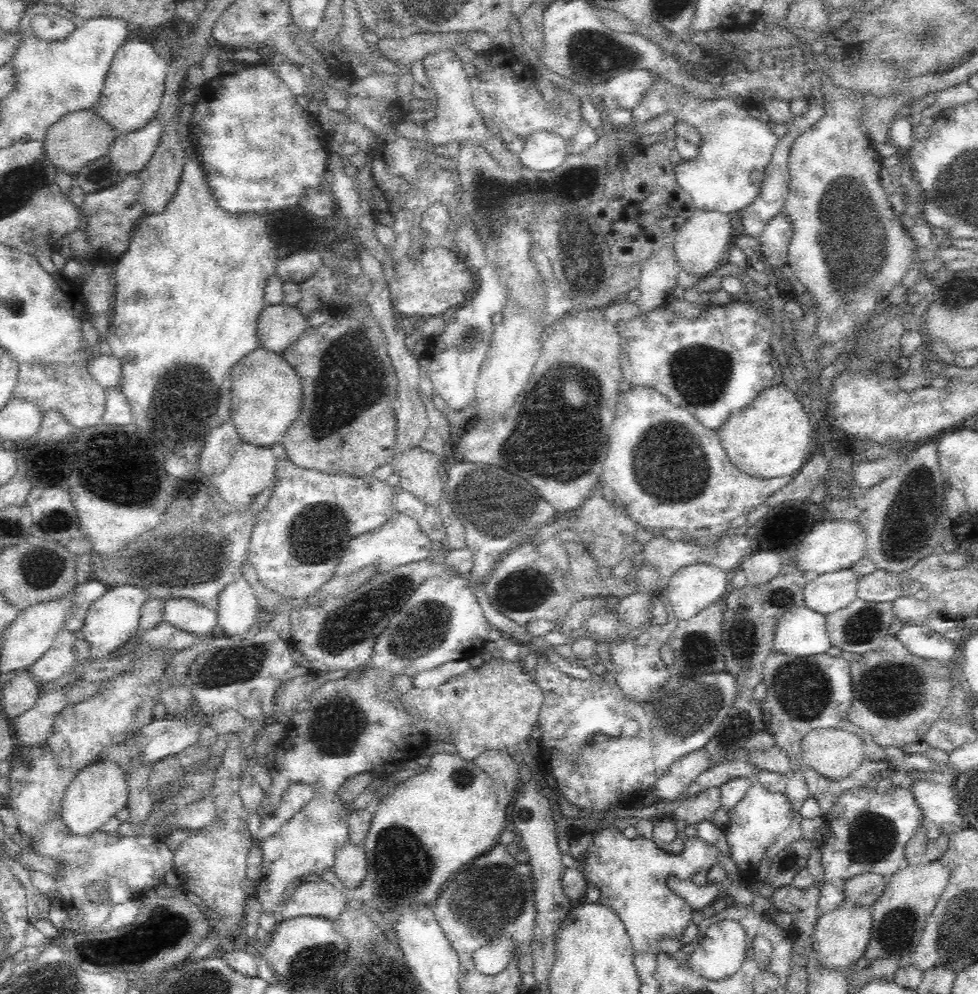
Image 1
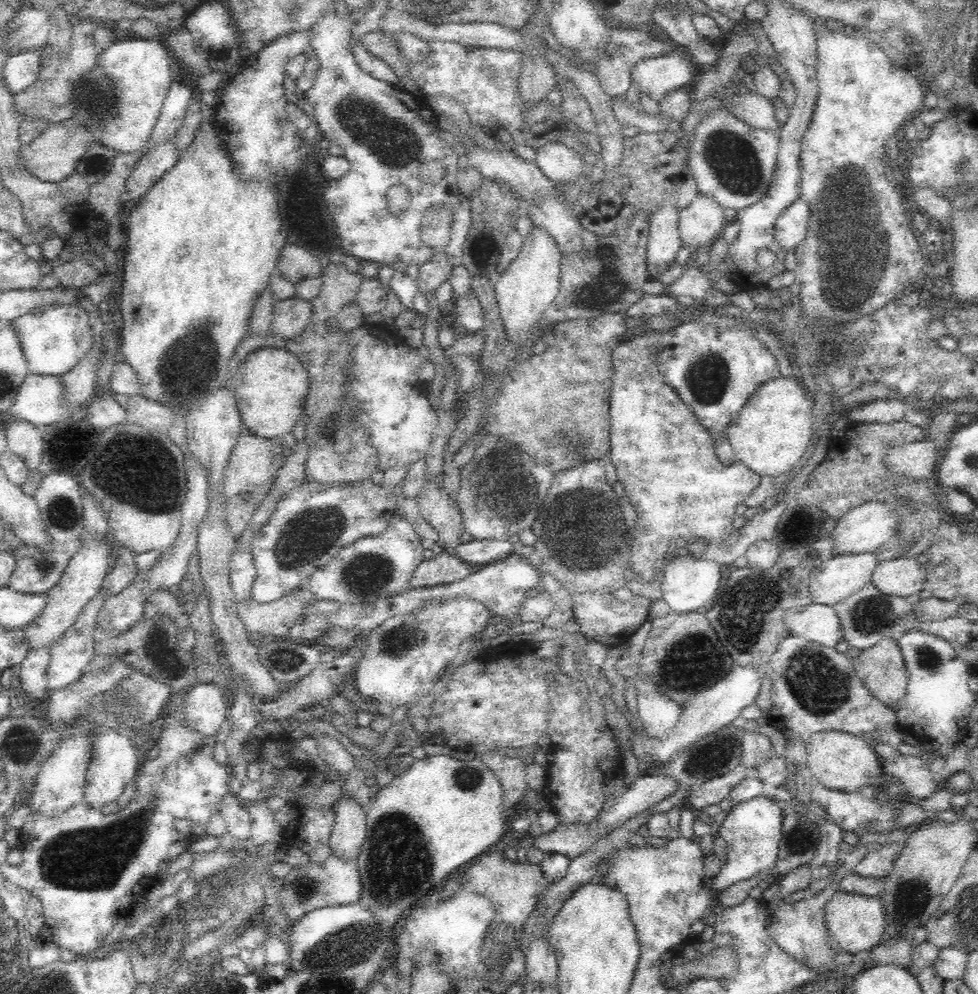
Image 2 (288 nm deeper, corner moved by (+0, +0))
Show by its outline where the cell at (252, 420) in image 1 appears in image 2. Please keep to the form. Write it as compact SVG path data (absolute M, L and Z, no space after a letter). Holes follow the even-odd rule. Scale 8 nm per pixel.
M282 346L254 350L242 360L238 372L232 378L242 424L244 430L248 430L250 434L264 440L284 438L304 416L306 396L310 392L308 372L304 364L298 360L298 356L290 354Z

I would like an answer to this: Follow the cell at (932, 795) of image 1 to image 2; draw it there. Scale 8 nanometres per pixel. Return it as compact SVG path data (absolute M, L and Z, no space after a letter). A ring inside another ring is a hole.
M902 756L890 762L882 762L884 764L884 774L890 776L890 780L900 780L900 784L906 788L906 794L926 800L934 794L940 792L940 788L946 788L948 784L942 782L938 784L934 780L936 774L930 772L928 764L922 762L922 758L914 758L914 756Z

